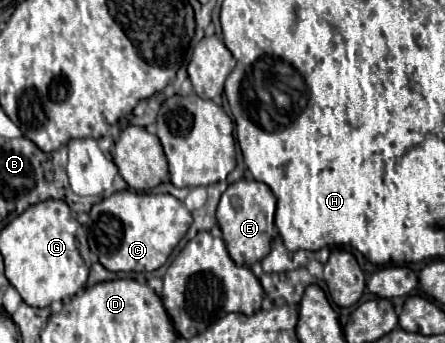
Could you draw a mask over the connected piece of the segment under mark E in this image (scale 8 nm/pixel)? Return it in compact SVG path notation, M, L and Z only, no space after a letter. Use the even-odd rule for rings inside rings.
M235 181L221 195L217 207L217 223L223 231L227 251L237 265L251 267L271 251L271 241L278 234L274 223L276 206L277 199L273 197L271 189L259 181Z

